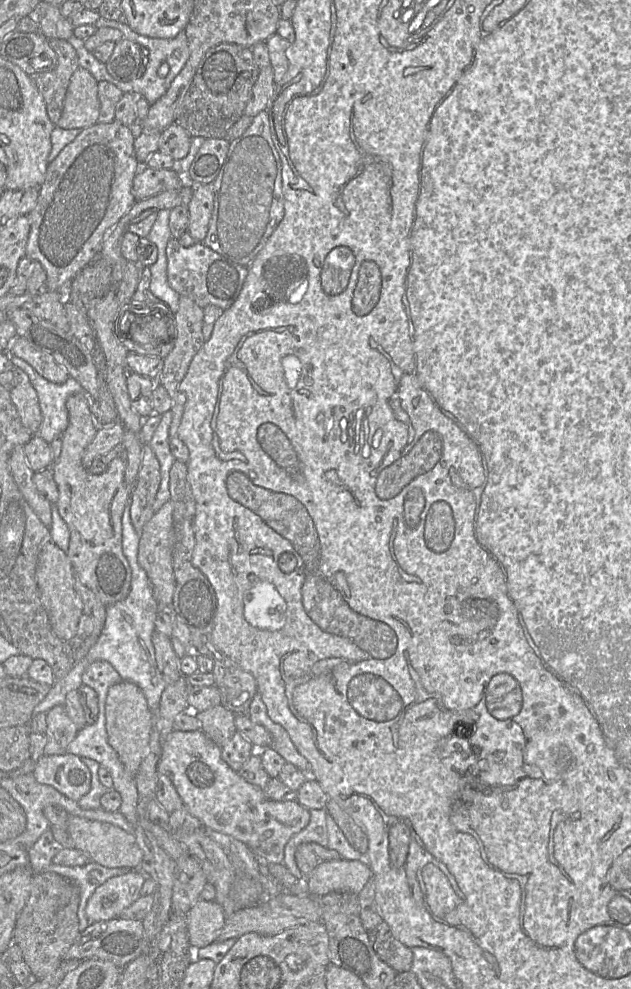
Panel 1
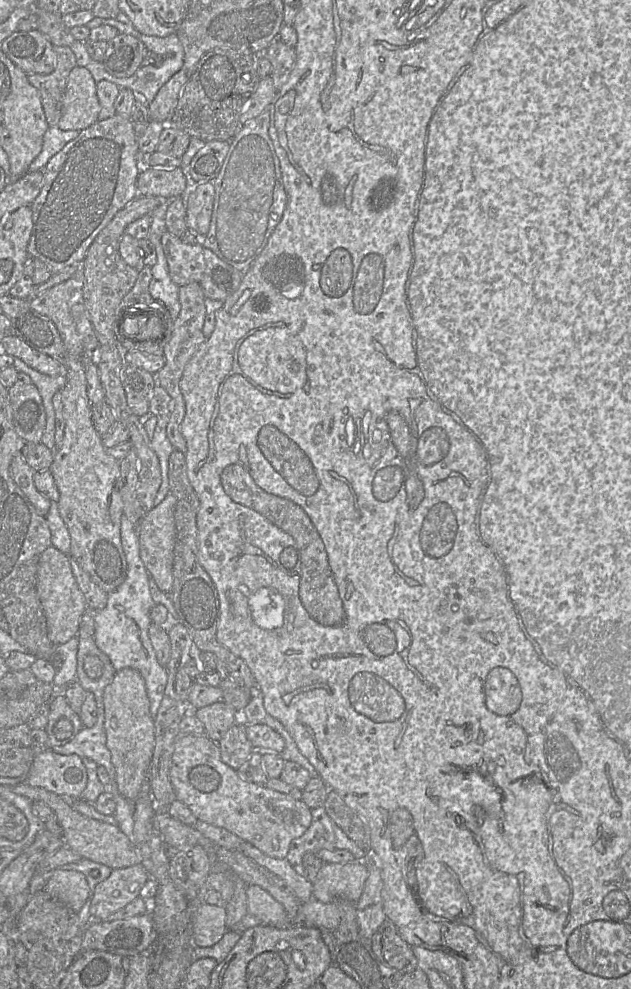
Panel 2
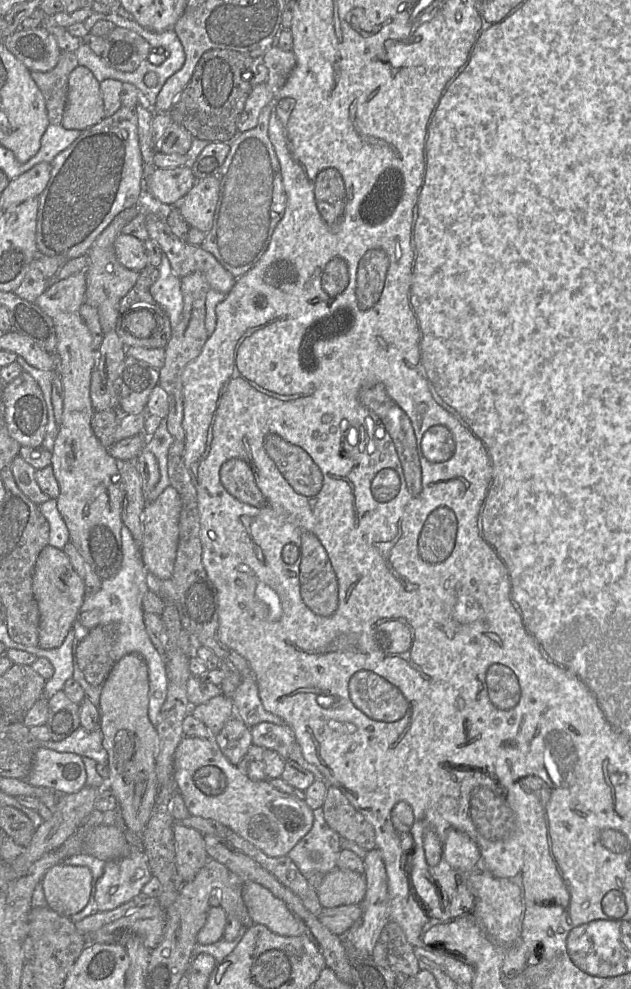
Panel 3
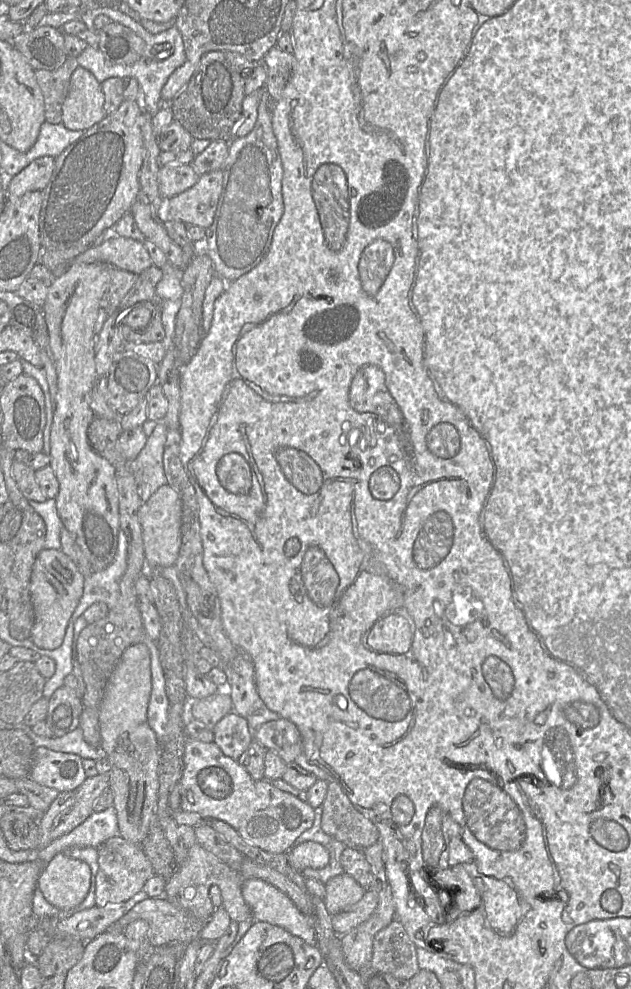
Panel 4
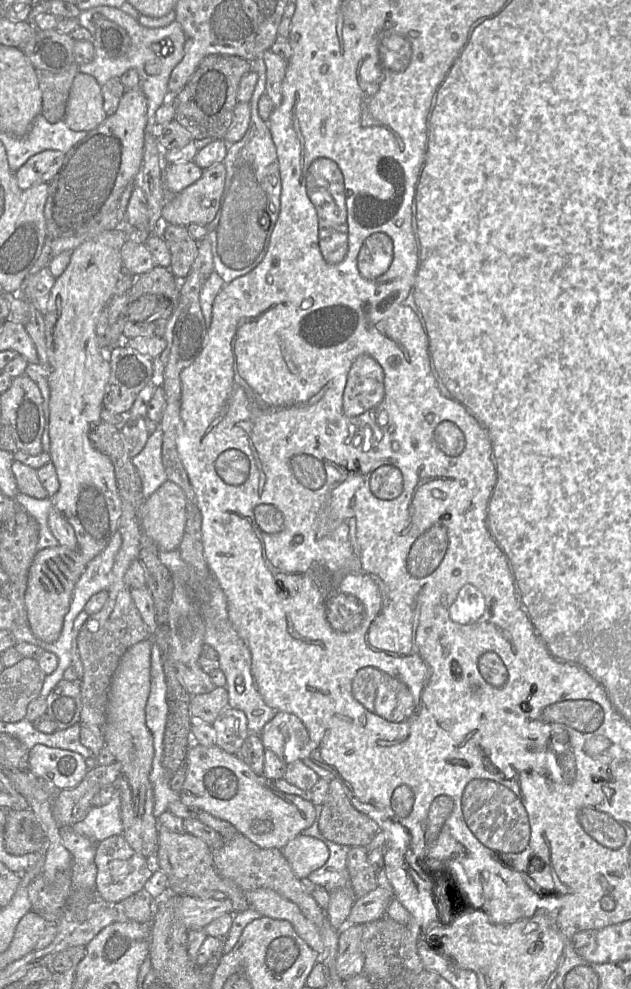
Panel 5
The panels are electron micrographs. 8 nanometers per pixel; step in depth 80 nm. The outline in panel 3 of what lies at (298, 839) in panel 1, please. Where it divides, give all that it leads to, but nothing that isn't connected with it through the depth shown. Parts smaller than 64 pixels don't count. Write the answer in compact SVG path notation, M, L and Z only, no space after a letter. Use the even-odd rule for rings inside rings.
M323 808L313 810L313 816L311 830L287 854L305 877L314 872L326 874L337 868L342 850L341 837L326 823ZM311 852L320 853L321 859L311 859Z

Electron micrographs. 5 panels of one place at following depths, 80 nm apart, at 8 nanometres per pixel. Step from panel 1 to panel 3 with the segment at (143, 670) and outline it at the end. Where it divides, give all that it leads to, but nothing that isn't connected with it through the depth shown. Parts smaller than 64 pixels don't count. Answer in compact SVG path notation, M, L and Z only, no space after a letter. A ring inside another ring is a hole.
M126 526L121 529L122 565L119 572L110 579L102 580L100 590L94 595L86 595L80 608L80 613L99 610L100 625L112 624L117 631L117 637L113 645L110 657L118 662L122 657L130 653L139 654L148 667L149 677L149 709L148 716L152 725L156 728L159 723L160 710L167 696L167 670L164 657L157 651L151 642L145 625L143 597L149 591L147 574L142 558L140 543L136 543L130 530Z

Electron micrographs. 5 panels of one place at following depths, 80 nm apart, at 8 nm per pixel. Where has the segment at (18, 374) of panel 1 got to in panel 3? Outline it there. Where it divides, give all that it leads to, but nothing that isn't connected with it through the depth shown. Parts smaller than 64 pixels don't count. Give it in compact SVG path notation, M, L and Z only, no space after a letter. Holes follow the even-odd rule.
M23 371L15 380L5 385L1 399L1 415L10 436L21 446L42 446L47 425L47 406L40 386L29 373Z

